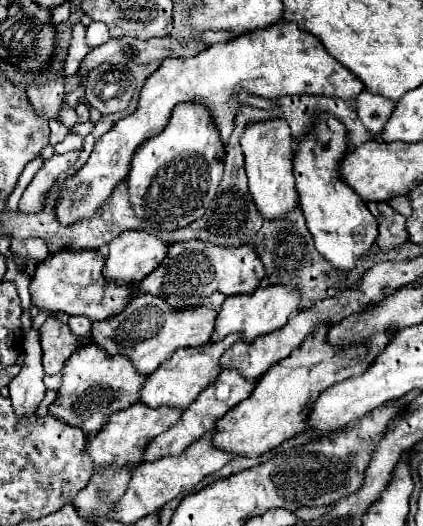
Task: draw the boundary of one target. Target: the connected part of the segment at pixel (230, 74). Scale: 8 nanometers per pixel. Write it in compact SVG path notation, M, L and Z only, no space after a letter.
M276 22L264 30L254 30L252 34L212 44L192 58L164 58L162 66L146 80L136 110L116 122L108 134L98 138L88 162L60 186L58 204L54 208L58 222L62 222L62 226L70 226L96 214L104 206L104 200L112 196L116 184L120 184L130 172L134 150L166 128L170 112L180 102L206 106L220 130L222 142L226 144L234 130L236 114L244 106L238 100L238 90L272 100L286 94L320 94L348 100L358 96L364 90L364 84L336 62L316 36L290 22Z

